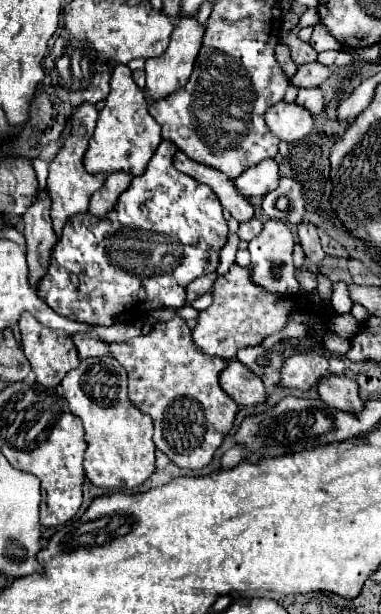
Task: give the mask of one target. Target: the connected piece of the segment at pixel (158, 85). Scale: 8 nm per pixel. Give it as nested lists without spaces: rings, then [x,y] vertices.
[[[179,17],[175,23],[175,29],[171,33],[171,41],[169,47],[165,49],[163,55],[147,59],[145,71],[147,71],[147,91],[149,91],[149,101],[167,97],[171,93],[175,93],[177,89],[185,87],[187,77],[193,71],[193,63],[197,59],[197,53],[201,49],[201,41],[203,41],[203,33],[205,33],[205,25],[201,25],[197,21],[197,17]]]

